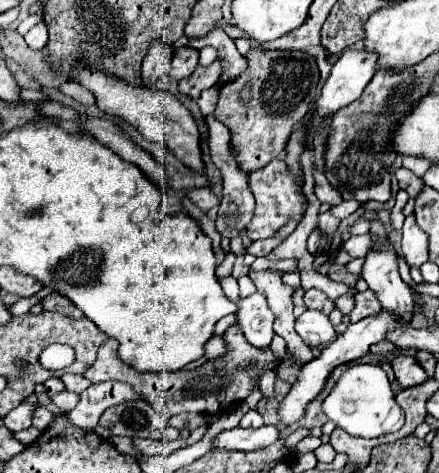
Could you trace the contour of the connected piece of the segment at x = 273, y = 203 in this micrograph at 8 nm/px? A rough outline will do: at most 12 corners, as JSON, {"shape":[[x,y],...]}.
{"shape":[[283,159],[249,175],[257,203],[249,241],[275,237],[305,213],[303,175]]}

